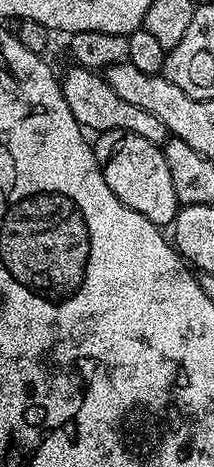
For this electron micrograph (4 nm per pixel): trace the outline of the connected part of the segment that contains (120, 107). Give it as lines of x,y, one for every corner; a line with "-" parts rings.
73,64
72,69
62,73
60,90
66,99
66,107
74,115
76,122
85,130
99,135
106,131
134,131
134,135
142,135
142,139
150,139
150,143
163,146
170,134
166,123
162,123
150,111
142,111
142,107
134,107
134,103
126,103
126,99
114,95
110,87
104,82
103,76
95,69
84,69
81,65

